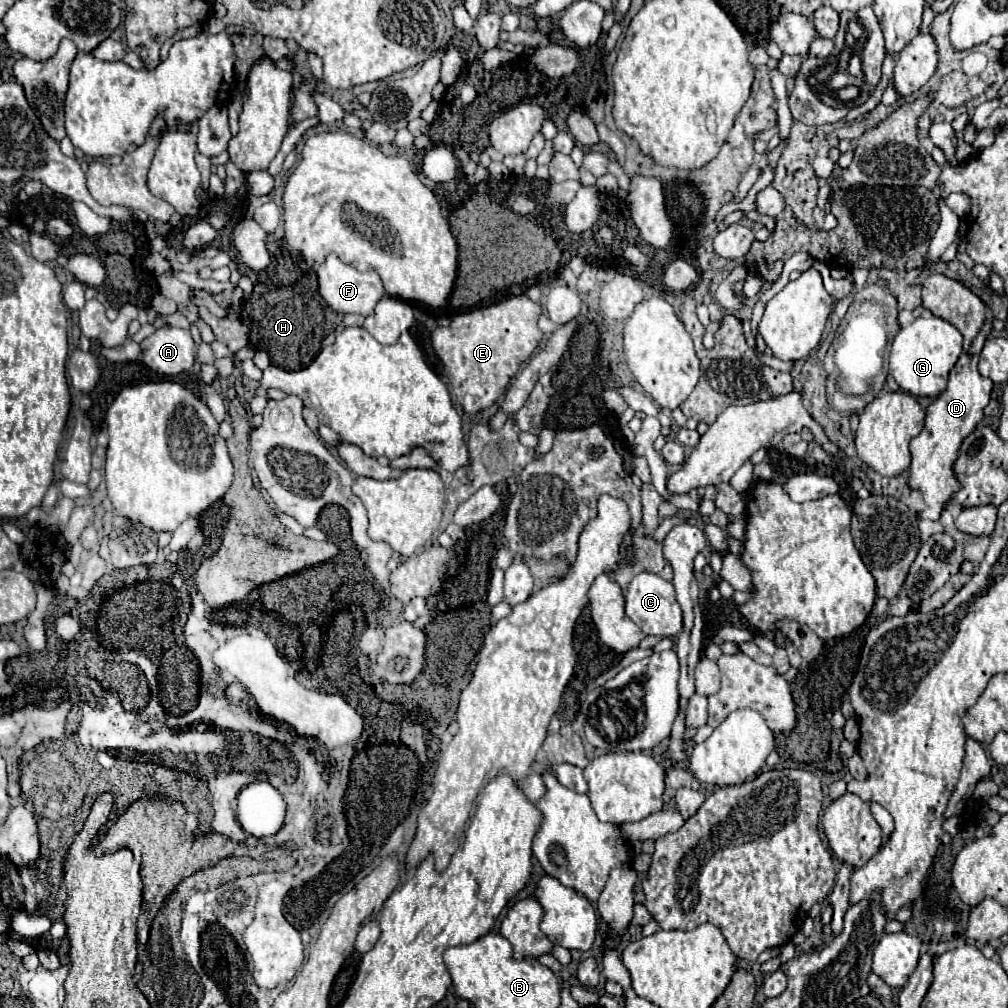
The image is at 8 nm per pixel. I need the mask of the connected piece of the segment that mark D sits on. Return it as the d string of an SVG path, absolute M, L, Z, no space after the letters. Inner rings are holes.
M966 353L958 359L958 363L950 373L948 387L926 409L926 425L922 433L910 441L912 465L910 465L908 487L912 491L920 491L924 497L924 509L918 513L920 519L938 521L944 507L950 503L950 497L954 497L954 493L962 489L958 475L954 473L954 461L958 459L962 441L982 421L984 407L990 401L990 393L994 385L990 379L978 373L976 365L978 365L978 357Z

